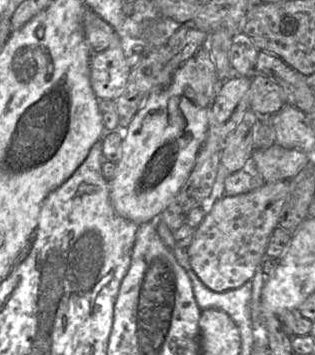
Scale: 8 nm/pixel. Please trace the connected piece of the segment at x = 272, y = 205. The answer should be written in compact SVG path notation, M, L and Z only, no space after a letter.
M289 180L266 182L238 195L223 195L215 201L196 229L187 254L193 271L214 292L241 287L252 280L290 192Z

